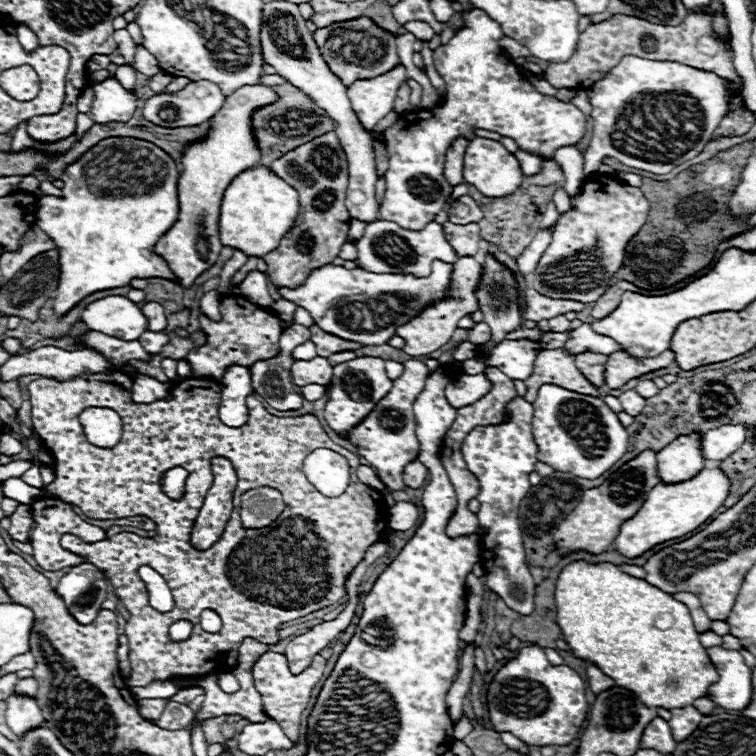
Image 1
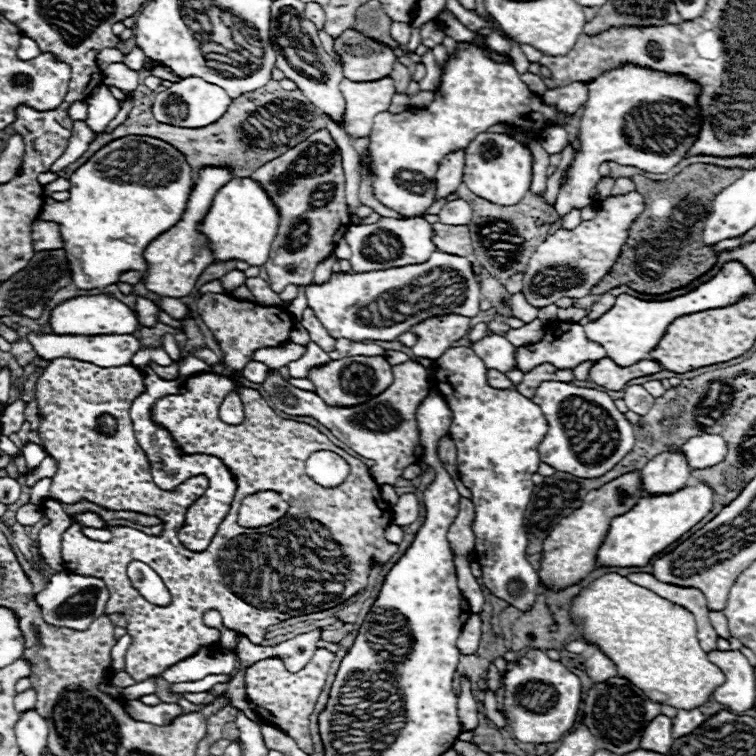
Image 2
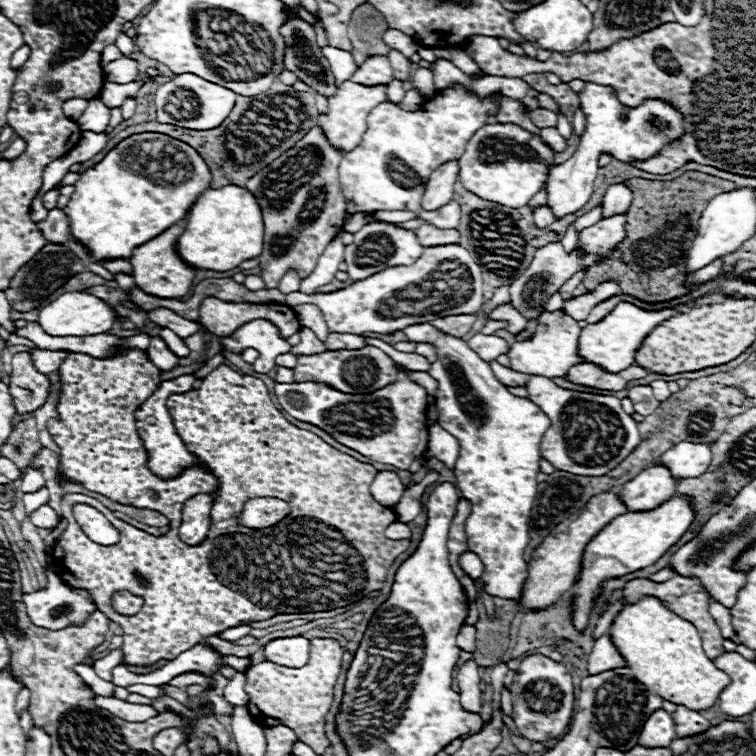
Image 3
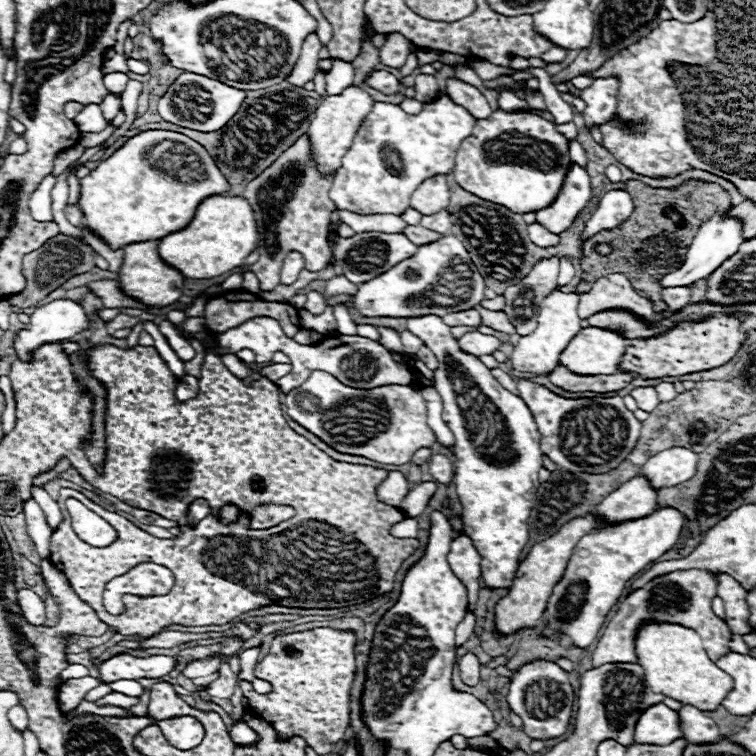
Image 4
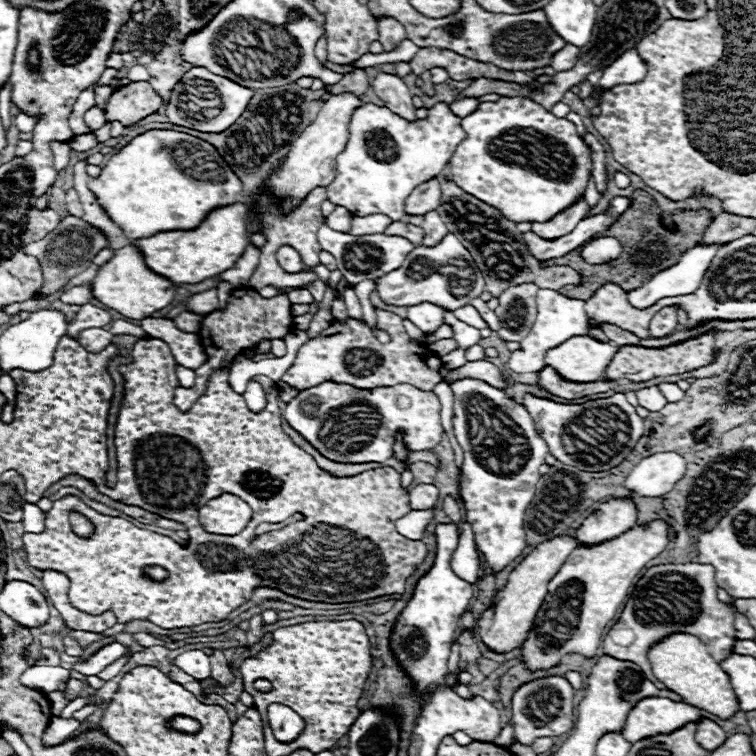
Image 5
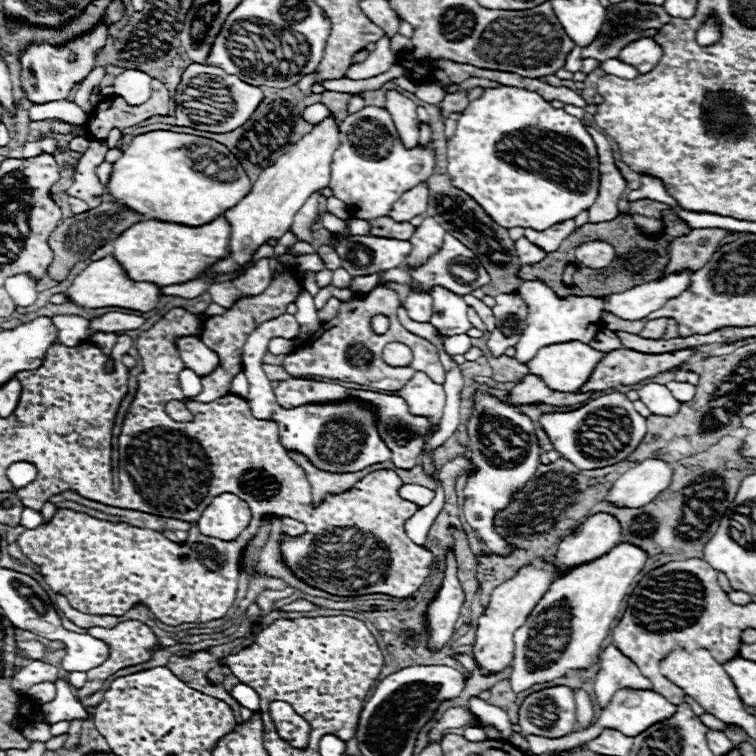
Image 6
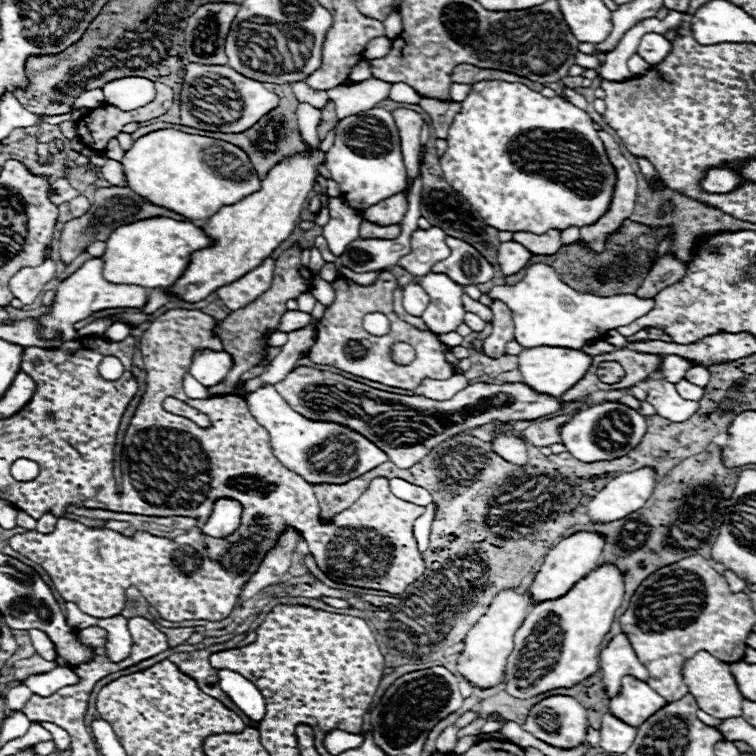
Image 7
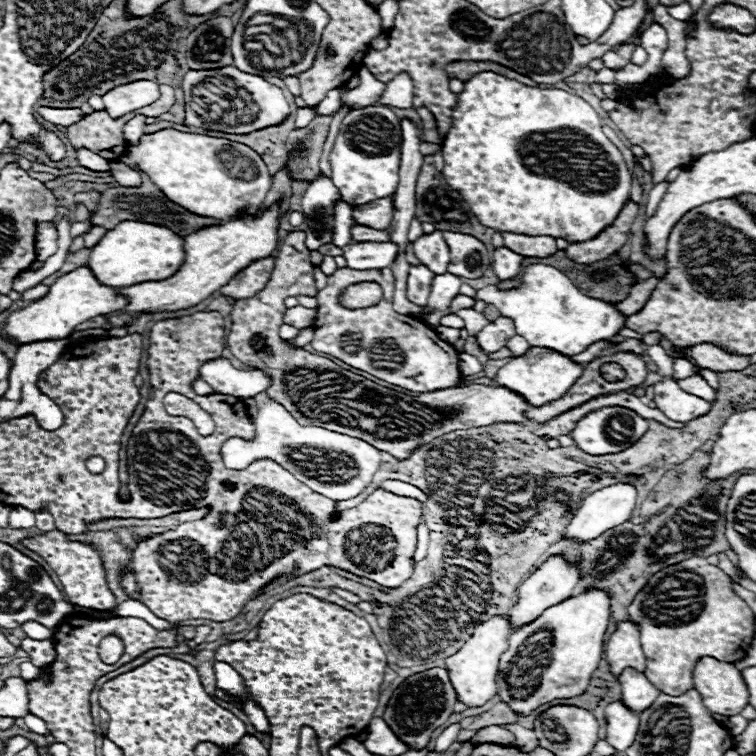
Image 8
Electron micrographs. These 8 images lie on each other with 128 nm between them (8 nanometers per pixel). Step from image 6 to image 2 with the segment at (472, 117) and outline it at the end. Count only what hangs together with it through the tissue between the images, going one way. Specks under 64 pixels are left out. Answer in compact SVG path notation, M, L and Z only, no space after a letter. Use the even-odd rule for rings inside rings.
M482 132L478 134L468 148L464 150L466 166L464 166L464 184L468 190L472 190L476 196L500 204L500 206L512 206L522 200L522 196L530 188L532 180L532 156L528 148L518 144L514 138L506 134L490 134Z

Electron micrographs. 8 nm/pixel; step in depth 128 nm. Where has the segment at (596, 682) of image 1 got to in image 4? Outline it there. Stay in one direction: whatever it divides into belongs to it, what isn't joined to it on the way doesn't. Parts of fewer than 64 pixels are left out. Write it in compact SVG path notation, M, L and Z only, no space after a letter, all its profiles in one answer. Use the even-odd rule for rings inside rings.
M678 570L660 578L654 578L648 582L644 588L636 590L630 594L614 614L614 618L606 624L606 630L602 632L596 650L592 654L592 666L602 666L602 664L616 664L616 662L636 662L636 652L634 652L634 638L638 624L644 620L652 622L674 622L682 626L690 626L696 630L704 642L704 648L712 660L722 658L728 654L728 642L730 642L730 628L724 620L720 620L712 612L712 598L716 596L716 578L706 572L706 570Z

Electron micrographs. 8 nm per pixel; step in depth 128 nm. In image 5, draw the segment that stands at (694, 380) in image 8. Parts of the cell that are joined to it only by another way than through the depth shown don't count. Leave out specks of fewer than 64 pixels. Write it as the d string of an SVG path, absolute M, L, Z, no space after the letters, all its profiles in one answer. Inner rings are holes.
M670 382L658 384L658 388L660 388L660 392L664 394L664 398L666 398L668 402L676 402L676 400L680 400L680 398L684 396L684 390L680 390L676 384L670 384Z

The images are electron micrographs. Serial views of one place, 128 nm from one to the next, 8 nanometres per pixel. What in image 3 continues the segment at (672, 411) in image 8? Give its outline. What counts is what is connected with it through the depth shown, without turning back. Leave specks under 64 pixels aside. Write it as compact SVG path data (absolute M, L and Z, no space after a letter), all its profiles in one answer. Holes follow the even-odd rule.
M632 386L632 388L628 390L628 398L630 398L632 404L634 404L634 412L638 412L638 414L642 414L642 416L652 414L652 412L658 408L658 404L660 404L660 402L654 398L650 386Z

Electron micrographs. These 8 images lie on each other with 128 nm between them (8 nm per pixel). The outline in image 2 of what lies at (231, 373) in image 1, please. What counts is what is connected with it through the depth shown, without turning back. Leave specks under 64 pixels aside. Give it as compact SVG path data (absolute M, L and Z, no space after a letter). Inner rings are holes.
M254 360L248 364L248 368L244 368L244 370L242 370L244 378L248 378L248 380L250 380L250 382L254 382L254 384L264 382L266 372L268 372L268 366L266 366L266 364L262 364L262 362L254 362ZM232 392L232 394L228 394L228 398L224 398L218 414L220 414L220 418L222 418L224 422L228 422L228 424L238 424L240 420L244 420L244 418L242 418L242 416L244 416L242 410L244 410L244 408L242 408L242 400L240 400L238 392Z

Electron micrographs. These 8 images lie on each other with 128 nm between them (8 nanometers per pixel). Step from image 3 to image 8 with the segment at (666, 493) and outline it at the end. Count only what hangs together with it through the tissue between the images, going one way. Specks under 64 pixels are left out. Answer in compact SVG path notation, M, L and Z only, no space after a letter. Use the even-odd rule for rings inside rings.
M550 556L522 586L520 586L520 594L518 594L518 602L516 606L508 612L512 628L520 628L532 620L536 620L548 606L554 606L556 602L562 602L564 598L570 598L578 586L582 578L580 566L572 564L568 560L564 560L562 556Z

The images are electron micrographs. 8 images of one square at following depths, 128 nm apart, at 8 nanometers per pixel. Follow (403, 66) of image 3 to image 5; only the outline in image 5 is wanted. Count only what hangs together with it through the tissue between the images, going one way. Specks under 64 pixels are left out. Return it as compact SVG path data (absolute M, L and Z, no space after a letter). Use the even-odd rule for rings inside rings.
M382 18L378 22L378 30L380 30L378 42L384 46L384 52L392 52L406 38L404 26L394 18Z

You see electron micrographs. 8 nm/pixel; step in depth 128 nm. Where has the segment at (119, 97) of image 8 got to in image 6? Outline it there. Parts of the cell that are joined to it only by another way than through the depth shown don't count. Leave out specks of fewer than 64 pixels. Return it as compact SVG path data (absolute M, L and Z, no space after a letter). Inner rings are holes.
M126 70L114 80L114 96L122 96L128 104L144 104L150 98L152 78L142 70Z

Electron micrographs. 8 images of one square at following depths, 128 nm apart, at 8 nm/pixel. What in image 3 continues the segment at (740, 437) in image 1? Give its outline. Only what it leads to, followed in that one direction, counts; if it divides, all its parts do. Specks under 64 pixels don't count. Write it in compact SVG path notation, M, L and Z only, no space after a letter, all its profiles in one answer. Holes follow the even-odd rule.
M678 442L674 448L666 450L658 464L670 468L676 478L696 478L708 470L712 460L710 444L696 444L696 442Z

